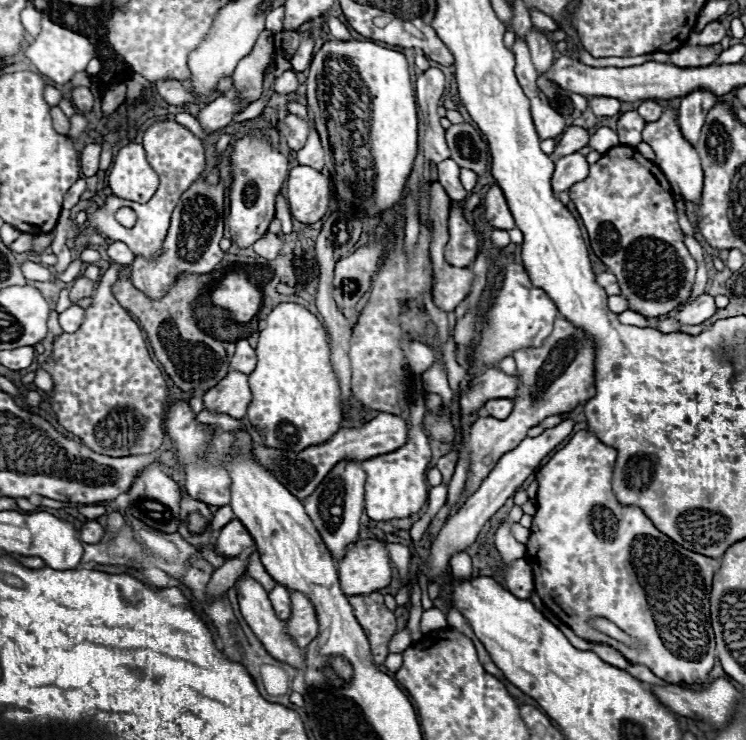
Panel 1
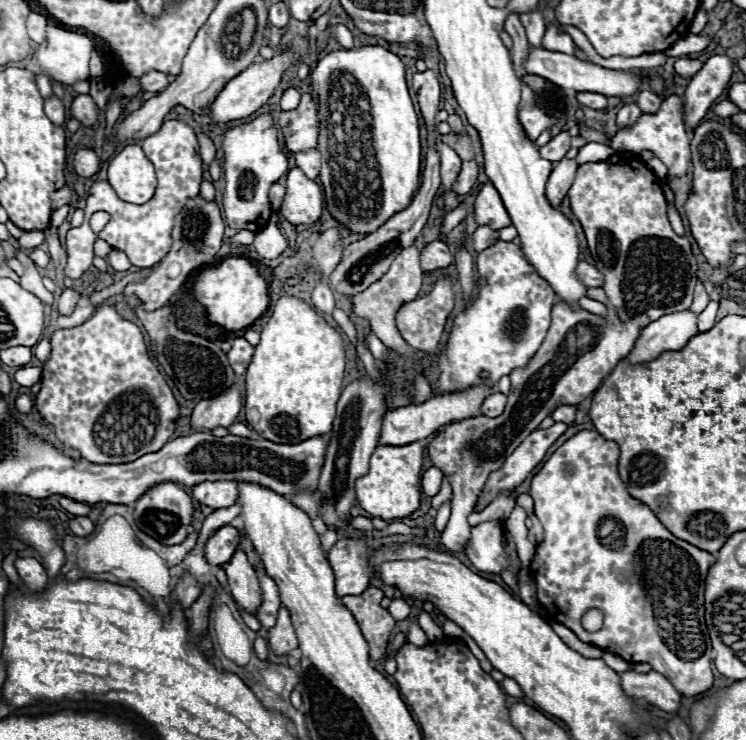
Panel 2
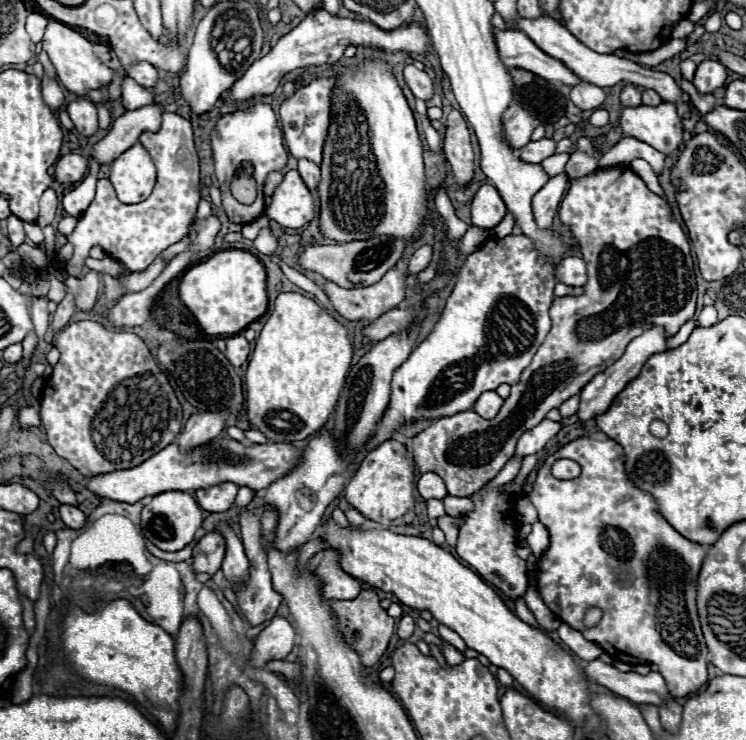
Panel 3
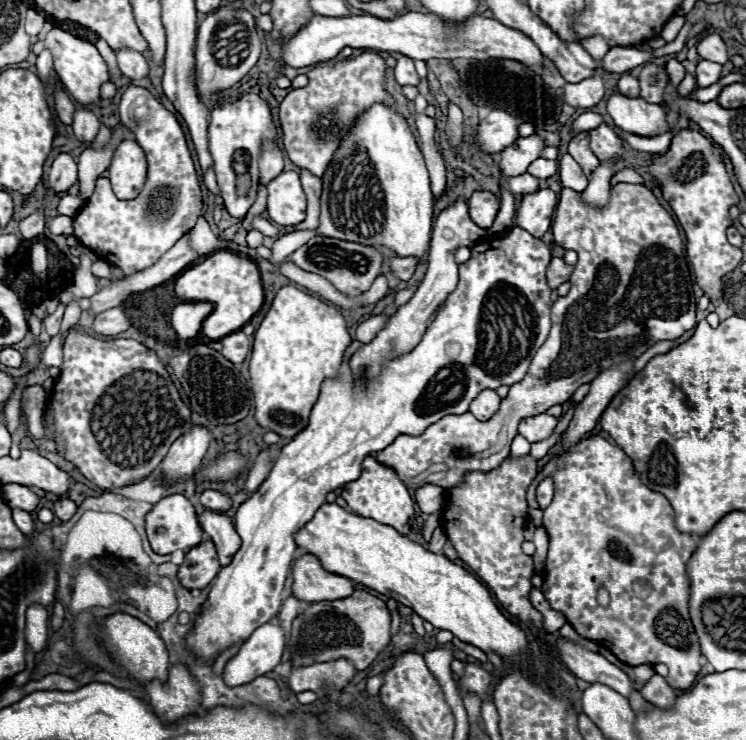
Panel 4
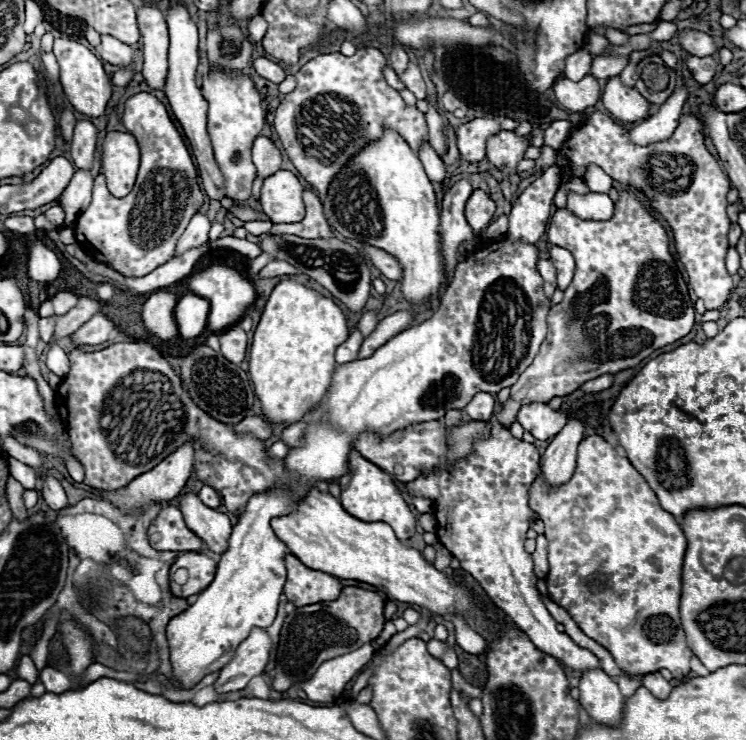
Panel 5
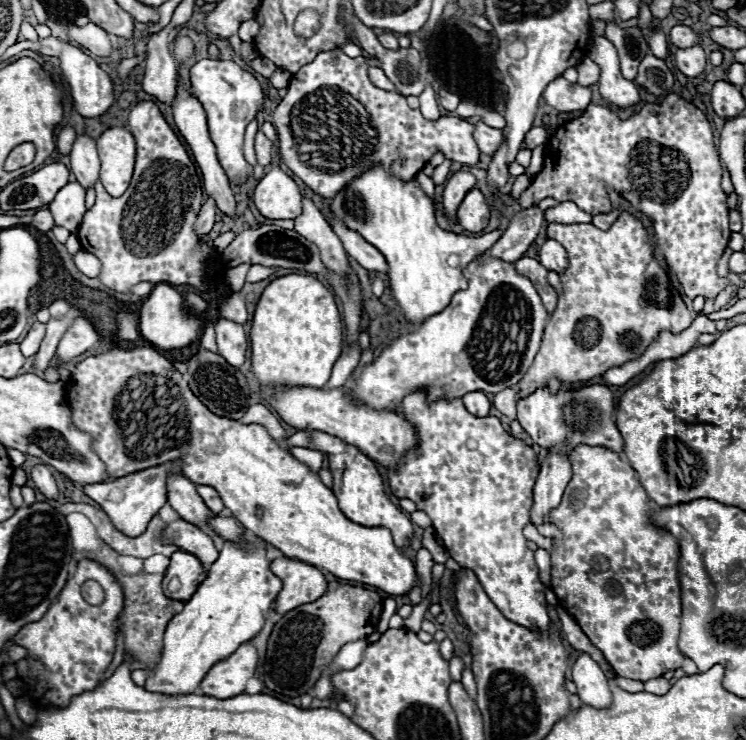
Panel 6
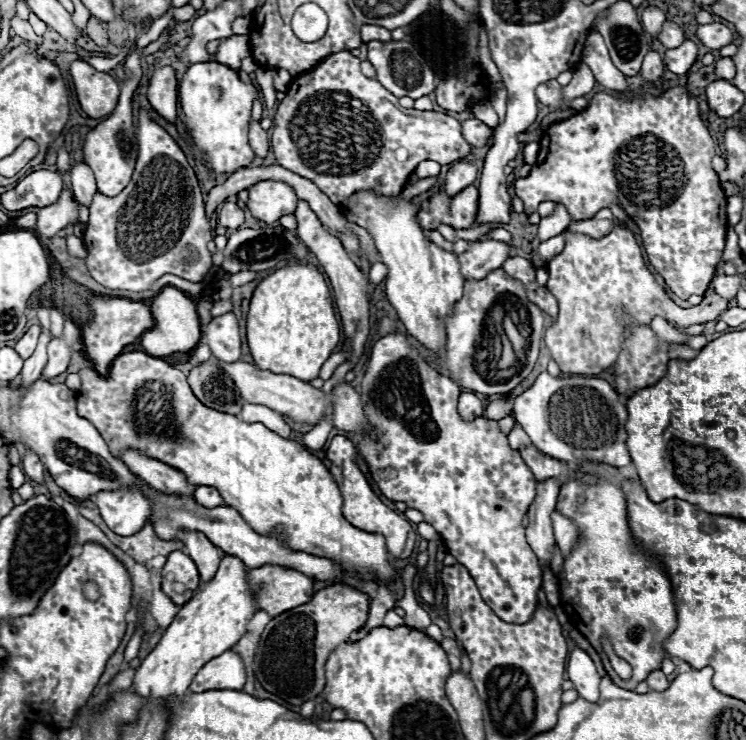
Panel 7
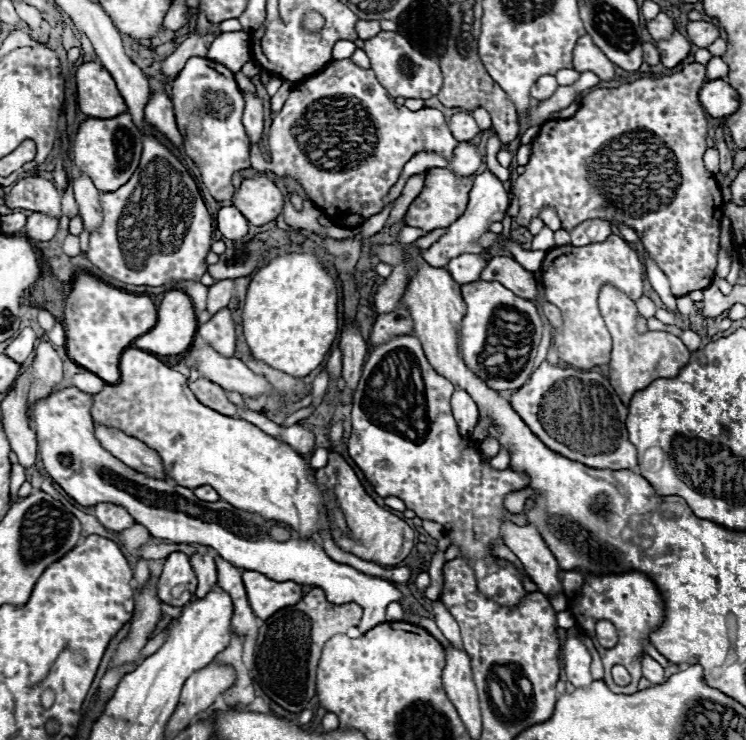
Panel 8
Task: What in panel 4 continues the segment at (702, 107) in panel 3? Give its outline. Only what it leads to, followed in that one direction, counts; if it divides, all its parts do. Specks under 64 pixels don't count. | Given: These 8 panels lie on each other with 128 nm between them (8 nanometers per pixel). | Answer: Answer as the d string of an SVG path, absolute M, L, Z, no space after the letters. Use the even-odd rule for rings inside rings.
M672 58L672 60L666 62L666 72L668 72L672 84L680 84L682 78L684 78L684 66L676 58Z

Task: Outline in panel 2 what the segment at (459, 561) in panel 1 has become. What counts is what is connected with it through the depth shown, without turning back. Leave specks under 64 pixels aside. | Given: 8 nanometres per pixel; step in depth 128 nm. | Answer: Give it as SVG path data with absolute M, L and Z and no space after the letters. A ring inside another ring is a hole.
M616 152L604 162L582 164L576 172L572 188L568 190L572 214L580 220L594 264L604 276L602 290L608 296L608 302L604 304L608 308L608 318L596 316L582 308L572 308L566 302L556 302L552 308L552 326L540 350L530 358L526 368L516 368L510 374L512 390L508 394L508 404L504 412L498 418L476 416L452 422L448 424L448 428L444 426L444 430L440 430L426 448L432 466L448 478L454 492L452 516L440 536L442 544L450 552L464 552L464 544L470 538L470 526L466 522L466 516L472 512L472 506L476 504L490 472L502 468L506 456L510 456L510 452L514 452L514 448L518 448L518 444L526 436L530 436L530 432L534 432L540 422L550 416L558 406L578 404L588 398L614 370L614 366L628 356L628 352L634 348L636 338L640 336L640 330L646 328L646 324L670 312L684 312L692 304L696 288L696 258L692 254L690 242L688 238L678 236L672 230L666 216L666 198L658 184L658 178L636 158L638 156L628 152Z

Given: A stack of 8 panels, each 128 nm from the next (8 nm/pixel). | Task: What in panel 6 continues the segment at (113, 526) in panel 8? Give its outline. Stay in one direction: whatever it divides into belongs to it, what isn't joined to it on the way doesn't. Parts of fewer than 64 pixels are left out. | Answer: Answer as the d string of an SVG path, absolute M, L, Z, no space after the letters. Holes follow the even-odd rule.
M166 462L160 466L152 466L140 472L134 472L130 476L116 478L112 482L102 484L88 484L84 486L84 492L100 504L100 508L110 516L110 522L114 528L118 528L126 536L140 536L146 530L146 524L152 520L152 516L158 514L158 510L166 504L166 476L170 472L182 472L178 462Z

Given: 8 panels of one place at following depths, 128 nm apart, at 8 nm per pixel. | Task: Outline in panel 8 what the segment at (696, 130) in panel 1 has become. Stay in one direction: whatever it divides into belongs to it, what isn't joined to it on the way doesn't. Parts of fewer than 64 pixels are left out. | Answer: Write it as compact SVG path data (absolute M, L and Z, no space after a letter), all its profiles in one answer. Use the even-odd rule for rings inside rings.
M672 32L668 40L656 40L656 46L660 50L660 60L666 68L678 66L690 52L690 42L678 32Z

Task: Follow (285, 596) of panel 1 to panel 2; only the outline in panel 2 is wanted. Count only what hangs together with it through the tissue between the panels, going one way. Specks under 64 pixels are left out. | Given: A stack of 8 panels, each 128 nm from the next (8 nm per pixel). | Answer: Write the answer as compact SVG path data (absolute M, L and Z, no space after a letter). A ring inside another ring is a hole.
M260 566L256 568L256 574L258 574L260 590L262 590L262 604L258 606L254 616L260 620L260 624L264 628L272 628L276 624L276 616L278 616L278 610L280 610L278 588L276 588L276 582L272 578L264 578L264 570Z

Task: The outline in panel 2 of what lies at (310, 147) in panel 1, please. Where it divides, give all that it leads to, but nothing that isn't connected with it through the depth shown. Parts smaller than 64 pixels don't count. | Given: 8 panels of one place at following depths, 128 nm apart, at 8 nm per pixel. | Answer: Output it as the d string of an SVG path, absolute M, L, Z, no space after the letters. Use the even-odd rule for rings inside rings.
M310 150L310 152L296 152L296 164L298 168L302 168L306 172L306 176L310 176L310 180L318 178L320 172L320 152Z

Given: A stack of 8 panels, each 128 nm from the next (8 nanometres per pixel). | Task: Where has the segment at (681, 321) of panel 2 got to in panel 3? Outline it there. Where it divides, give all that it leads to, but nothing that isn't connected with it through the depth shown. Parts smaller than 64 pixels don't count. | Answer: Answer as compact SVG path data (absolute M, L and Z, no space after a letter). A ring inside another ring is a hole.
M650 328L650 330L646 330L642 336L634 338L634 340L628 344L628 348L626 348L626 352L624 352L624 356L622 356L620 360L616 360L610 368L606 368L606 370L600 372L598 376L594 376L594 378L582 388L582 392L580 392L580 408L578 408L578 412L576 412L578 420L580 420L580 422L588 422L588 420L594 420L594 416L598 416L598 412L606 412L606 408L610 408L614 396L616 396L618 392L622 392L622 388L626 388L626 384L628 384L630 380L634 380L634 378L640 374L644 362L646 362L652 354L660 354L660 352L666 350L666 340L668 340L668 338L662 334L660 328Z

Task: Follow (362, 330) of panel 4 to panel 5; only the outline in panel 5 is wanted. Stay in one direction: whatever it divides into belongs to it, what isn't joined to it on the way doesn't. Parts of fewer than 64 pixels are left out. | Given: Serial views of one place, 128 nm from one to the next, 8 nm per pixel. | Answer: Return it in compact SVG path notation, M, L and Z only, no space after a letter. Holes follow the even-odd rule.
M356 330L356 332L352 332L352 334L348 336L348 340L336 350L336 364L342 366L342 364L346 364L346 362L354 362L354 360L358 358L358 348L360 348L360 344L362 344L362 334L360 334L360 330Z

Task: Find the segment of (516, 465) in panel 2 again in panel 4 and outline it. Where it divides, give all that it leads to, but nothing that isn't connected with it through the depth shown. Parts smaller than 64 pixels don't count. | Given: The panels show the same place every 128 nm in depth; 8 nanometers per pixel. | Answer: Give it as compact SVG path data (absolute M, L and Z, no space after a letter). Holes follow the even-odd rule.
M546 412L538 414L538 416L530 416L526 420L520 422L518 432L528 440L528 442L538 442L538 440L546 440L552 436L554 428L558 424L556 416L550 416Z

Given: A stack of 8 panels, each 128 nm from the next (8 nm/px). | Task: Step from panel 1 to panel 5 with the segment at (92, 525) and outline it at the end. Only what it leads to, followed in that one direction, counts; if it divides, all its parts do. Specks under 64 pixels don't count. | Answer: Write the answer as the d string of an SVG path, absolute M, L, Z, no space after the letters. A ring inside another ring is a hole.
M44 476L42 478L42 496L44 496L46 504L56 512L68 506L68 500L66 500L62 484L52 476Z

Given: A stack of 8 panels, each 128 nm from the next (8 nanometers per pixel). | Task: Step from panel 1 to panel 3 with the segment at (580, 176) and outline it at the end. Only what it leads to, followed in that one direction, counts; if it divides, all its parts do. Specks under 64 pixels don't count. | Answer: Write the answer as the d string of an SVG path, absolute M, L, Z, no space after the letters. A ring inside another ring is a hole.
M558 174L546 182L546 186L532 198L532 214L538 228L550 228L556 216L556 210L568 188L568 176Z

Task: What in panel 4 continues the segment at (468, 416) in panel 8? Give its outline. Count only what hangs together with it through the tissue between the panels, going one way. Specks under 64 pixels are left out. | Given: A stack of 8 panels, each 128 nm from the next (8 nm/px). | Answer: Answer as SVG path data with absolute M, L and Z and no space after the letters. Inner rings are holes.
M482 390L478 394L478 398L470 404L470 412L478 420L488 420L490 416L496 414L498 406L500 406L500 396L494 390Z

